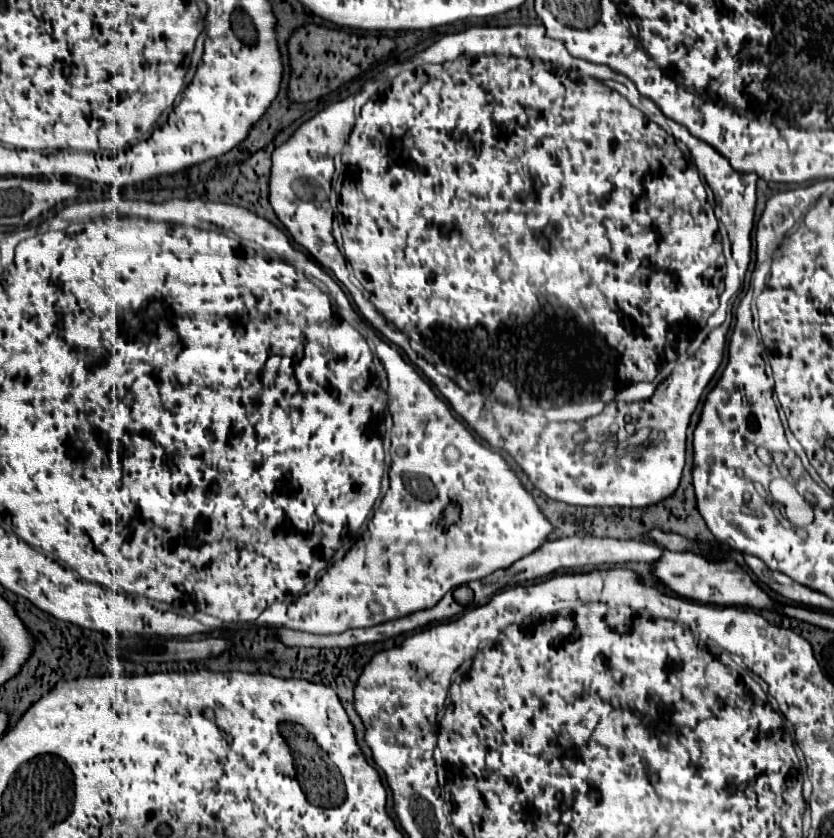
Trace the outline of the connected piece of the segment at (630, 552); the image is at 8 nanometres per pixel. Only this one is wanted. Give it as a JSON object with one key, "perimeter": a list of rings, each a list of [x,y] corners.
{"perimeter":[[[571,536],[571,538],[559,538],[555,542],[547,542],[541,548],[537,548],[535,552],[531,552],[529,556],[523,556],[521,560],[517,560],[515,564],[511,564],[509,568],[501,568],[489,576],[485,576],[483,580],[475,580],[469,582],[469,586],[475,592],[475,602],[481,604],[485,600],[489,600],[491,594],[495,594],[497,590],[505,588],[507,584],[519,584],[525,580],[535,580],[541,576],[549,576],[557,570],[571,570],[571,568],[583,568],[583,566],[601,566],[601,564],[625,564],[625,562],[651,562],[659,558],[657,546],[645,544],[645,542],[631,542],[631,540],[615,540],[615,538],[593,538],[593,536]]]}

